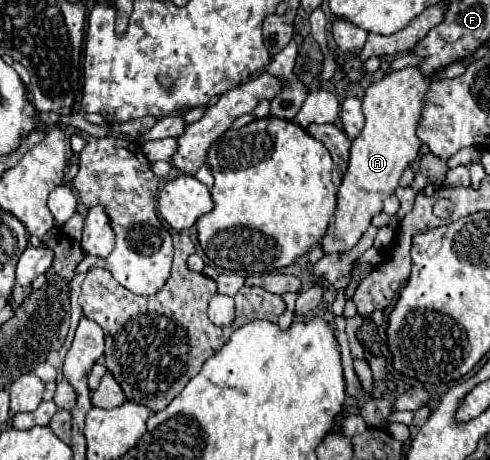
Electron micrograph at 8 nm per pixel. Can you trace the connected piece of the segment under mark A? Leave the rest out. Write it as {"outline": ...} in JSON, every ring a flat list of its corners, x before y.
{"outline":[[452,62,450,66,432,74,424,74,416,66,406,66,402,70,388,72,384,78,380,78,366,90,366,124,350,148,350,164,338,190,338,208,332,232,322,238,322,248,326,254,350,250,370,226,372,216,382,212,384,198,394,194,400,174,404,172,404,168,410,166,410,162,414,162,420,152,422,142,416,136,416,128,422,118,422,102,430,84,442,78,456,78,464,70,466,68,460,62]]}

